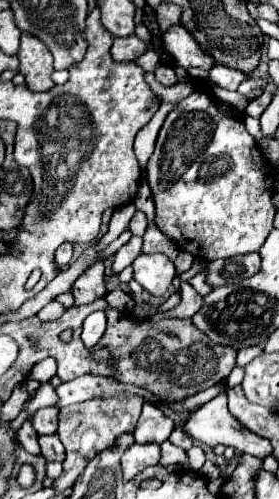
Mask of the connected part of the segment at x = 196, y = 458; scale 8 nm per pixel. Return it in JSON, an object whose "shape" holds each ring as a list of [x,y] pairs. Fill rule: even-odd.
{"shape":[[[193,445],[187,455],[189,455],[189,461],[191,461],[191,469],[199,471],[199,469],[203,467],[203,463],[205,463],[205,453],[203,453],[203,449],[201,449],[199,445]]]}

